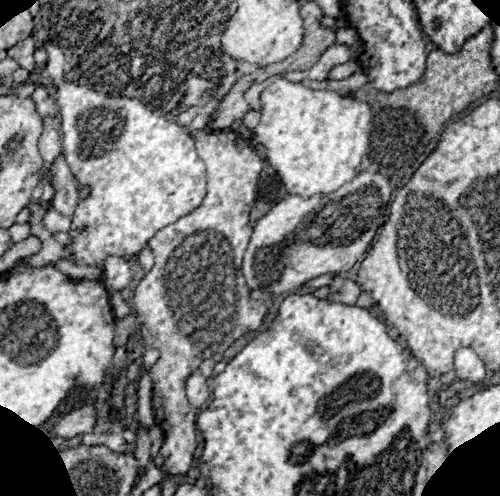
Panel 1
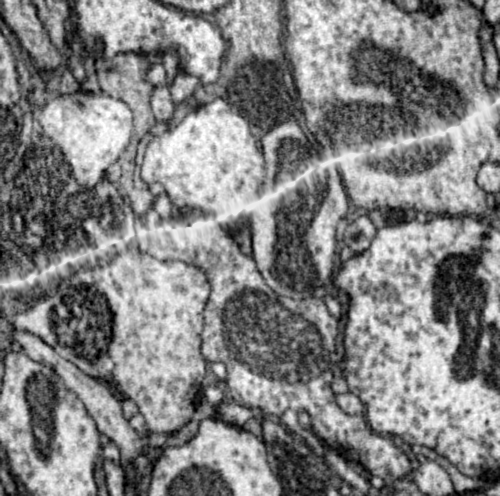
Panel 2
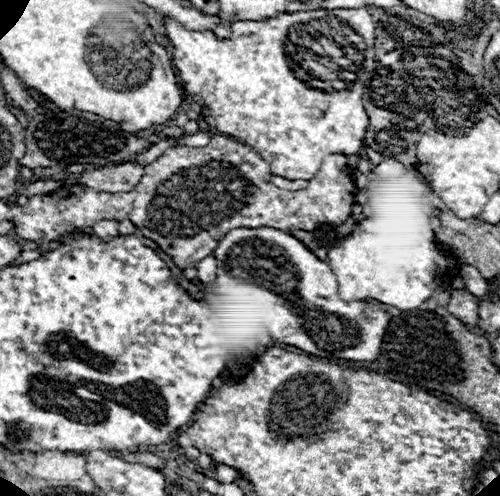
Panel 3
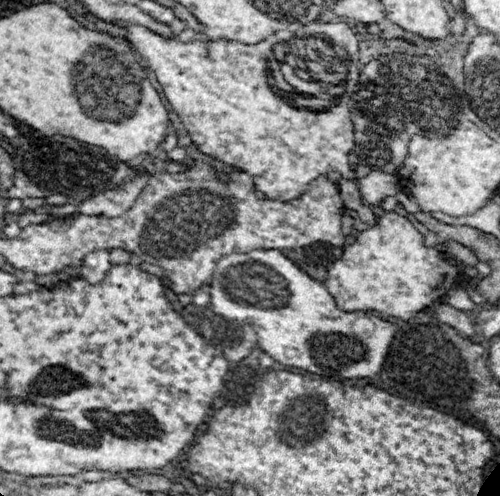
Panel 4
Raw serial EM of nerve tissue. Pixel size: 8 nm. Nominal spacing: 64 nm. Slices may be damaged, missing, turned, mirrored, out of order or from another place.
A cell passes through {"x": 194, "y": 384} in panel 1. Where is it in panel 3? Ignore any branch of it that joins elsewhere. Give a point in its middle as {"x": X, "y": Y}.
{"x": 104, "y": 230}

